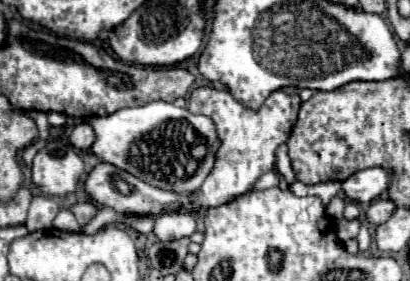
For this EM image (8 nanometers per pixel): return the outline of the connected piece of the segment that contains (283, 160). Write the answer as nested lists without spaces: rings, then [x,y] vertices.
[[[281,145],[281,147],[277,149],[277,169],[283,173],[283,177],[285,177],[285,181],[287,181],[289,185],[295,183],[295,173],[293,173],[288,148],[285,147],[285,145]]]

